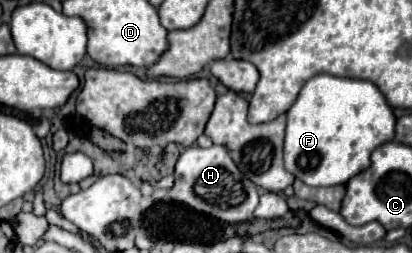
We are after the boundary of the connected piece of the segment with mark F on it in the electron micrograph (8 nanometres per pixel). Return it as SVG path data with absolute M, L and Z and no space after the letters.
M318 74L310 78L300 90L296 102L288 110L288 126L286 126L286 142L284 142L284 166L290 174L302 180L308 186L338 186L346 184L352 176L360 174L370 166L370 154L394 140L396 116L386 102L384 94L378 90L374 82L354 80L354 78L338 78L330 74Z

